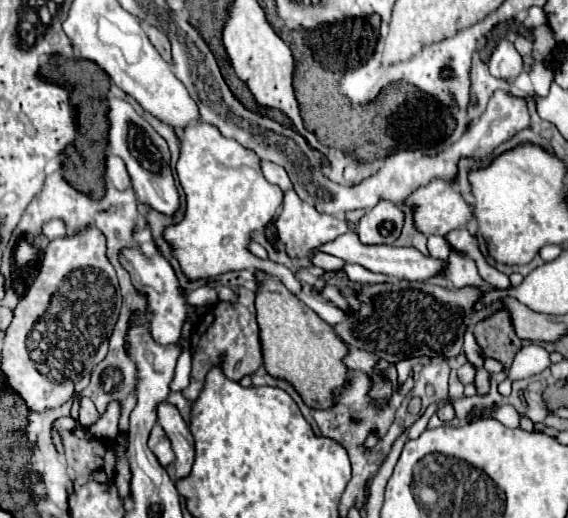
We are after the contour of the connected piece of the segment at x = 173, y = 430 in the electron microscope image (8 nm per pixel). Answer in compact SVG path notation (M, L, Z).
M164 401L158 405L158 423L162 425L168 439L172 441L172 449L176 455L176 461L174 461L176 477L186 477L194 461L194 437L186 421L180 417L174 405Z

